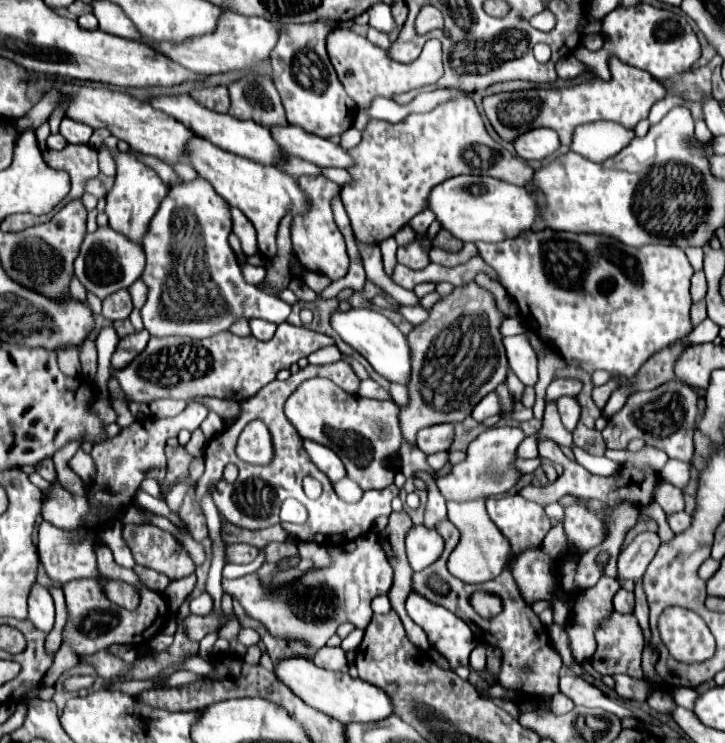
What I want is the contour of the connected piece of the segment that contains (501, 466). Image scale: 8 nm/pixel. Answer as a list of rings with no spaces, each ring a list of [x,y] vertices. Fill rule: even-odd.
[[[488,428],[476,440],[470,442],[466,460],[452,466],[448,474],[436,478],[436,486],[440,494],[448,502],[470,502],[478,498],[488,498],[494,494],[508,494],[512,488],[518,486],[520,478],[524,476],[516,470],[516,448],[524,440],[524,432],[520,428]]]

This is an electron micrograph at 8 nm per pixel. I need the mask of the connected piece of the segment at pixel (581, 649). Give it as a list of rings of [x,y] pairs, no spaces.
[[[600,578],[592,588],[586,588],[574,600],[572,614],[566,622],[566,634],[570,638],[570,650],[576,662],[588,662],[596,652],[596,630],[614,612],[612,598],[620,584],[616,578]]]

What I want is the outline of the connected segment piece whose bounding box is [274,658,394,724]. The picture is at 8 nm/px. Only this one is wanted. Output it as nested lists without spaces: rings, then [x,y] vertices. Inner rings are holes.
[[[306,658],[282,660],[274,668],[274,672],[308,706],[312,706],[312,708],[316,708],[316,710],[320,710],[320,712],[344,722],[344,724],[350,724],[350,722],[362,722],[362,724],[380,722],[380,720],[394,714],[394,702],[382,688],[368,684],[360,678],[352,678],[350,674],[344,674],[344,672],[322,670]]]

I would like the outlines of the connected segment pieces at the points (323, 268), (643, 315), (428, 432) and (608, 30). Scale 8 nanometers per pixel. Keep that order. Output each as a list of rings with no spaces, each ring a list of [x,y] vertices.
[[[300,176],[298,182],[300,182],[300,188],[308,194],[312,208],[304,216],[294,216],[294,222],[292,222],[294,254],[306,270],[320,272],[332,280],[338,280],[348,272],[348,254],[346,254],[344,236],[340,234],[332,214],[332,198],[338,196],[342,188],[324,176]]]
[[[550,228],[530,230],[514,240],[502,240],[496,244],[478,242],[478,254],[496,272],[500,284],[516,300],[522,322],[540,334],[542,342],[570,364],[588,374],[606,370],[620,386],[612,392],[606,414],[612,416],[624,406],[628,396],[634,394],[634,380],[640,366],[660,352],[662,348],[678,342],[690,334],[690,278],[694,274],[686,254],[670,246],[644,246],[628,248],[620,242],[604,242],[598,234],[572,234],[556,232]]]
[[[436,424],[432,428],[422,428],[416,438],[418,448],[424,454],[436,454],[436,452],[448,450],[452,440],[454,440],[452,424]]]
[[[650,4],[634,6],[628,10],[612,10],[602,20],[604,46],[598,52],[590,52],[588,48],[578,48],[574,56],[598,78],[610,78],[610,58],[618,58],[620,62],[648,70],[658,80],[668,80],[678,74],[688,72],[702,56],[700,42],[688,20],[672,10],[654,8]]]

